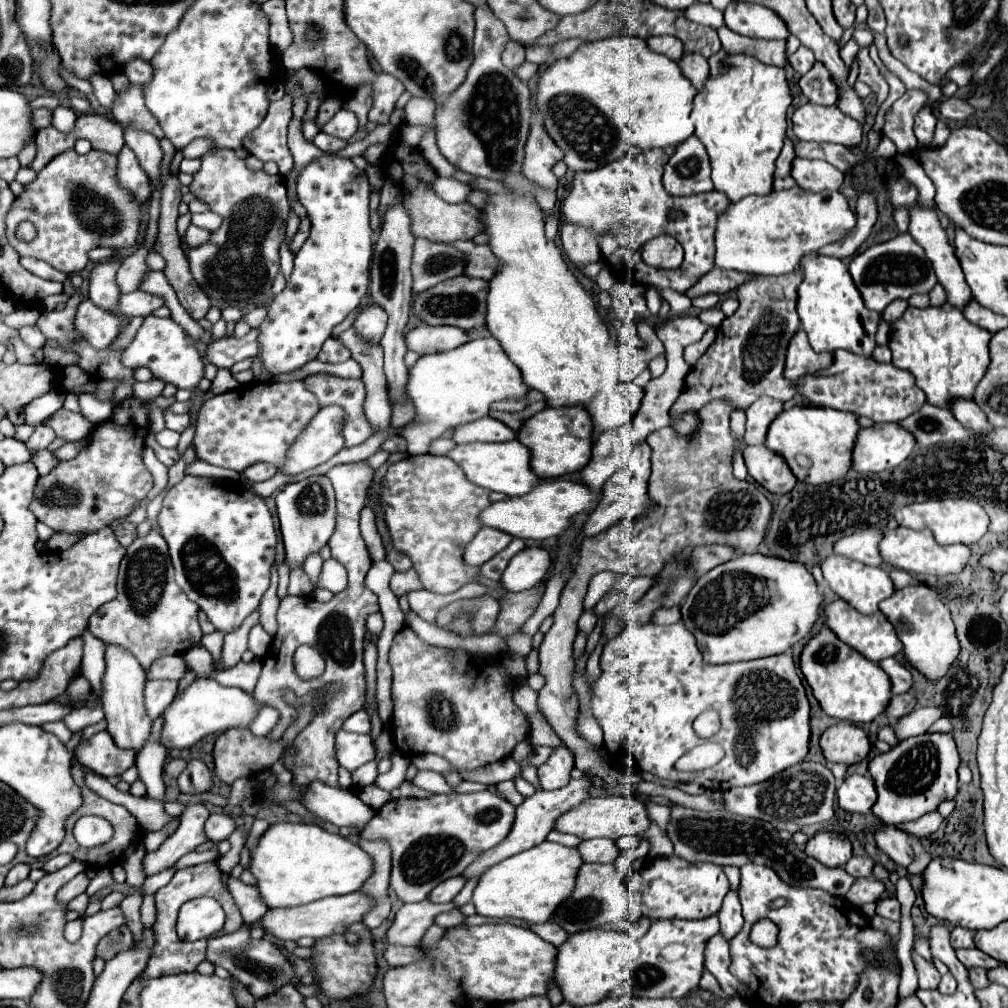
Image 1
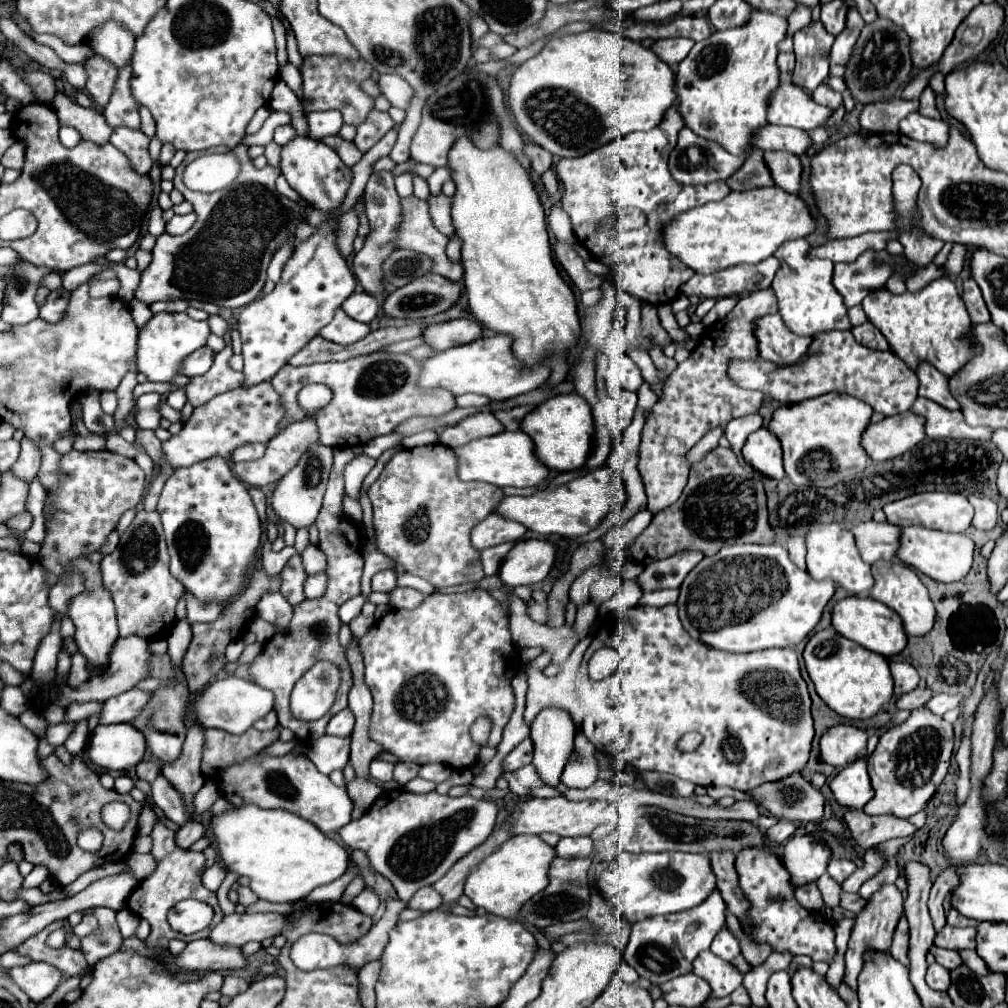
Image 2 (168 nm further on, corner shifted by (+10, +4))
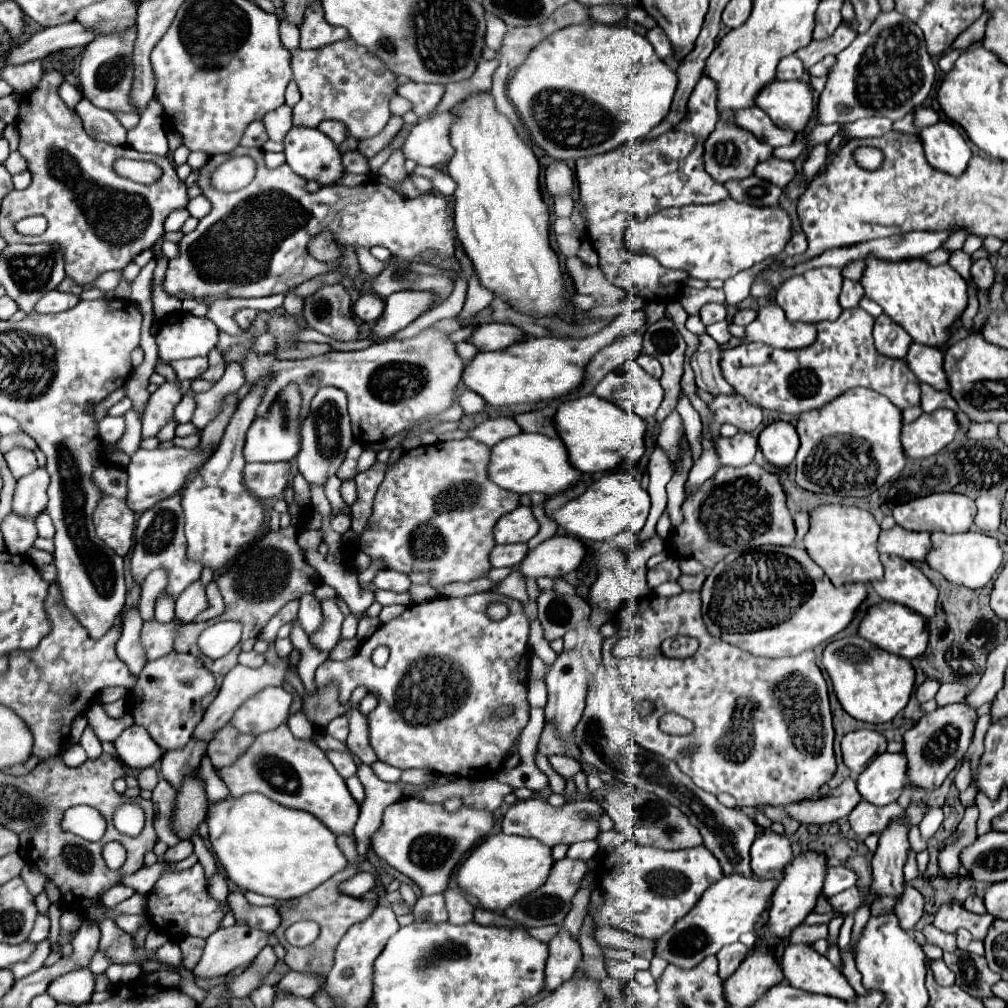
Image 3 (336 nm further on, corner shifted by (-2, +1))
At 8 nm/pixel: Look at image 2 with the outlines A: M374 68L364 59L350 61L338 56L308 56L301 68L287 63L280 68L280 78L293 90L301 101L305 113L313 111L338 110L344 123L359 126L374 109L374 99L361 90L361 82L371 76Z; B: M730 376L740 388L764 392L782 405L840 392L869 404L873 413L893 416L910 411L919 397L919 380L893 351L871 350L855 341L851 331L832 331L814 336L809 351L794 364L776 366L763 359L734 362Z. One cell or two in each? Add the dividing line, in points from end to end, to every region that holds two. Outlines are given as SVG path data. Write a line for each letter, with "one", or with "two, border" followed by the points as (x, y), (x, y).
A: two, border (299, 68), (302, 80), (301, 101)
B: one

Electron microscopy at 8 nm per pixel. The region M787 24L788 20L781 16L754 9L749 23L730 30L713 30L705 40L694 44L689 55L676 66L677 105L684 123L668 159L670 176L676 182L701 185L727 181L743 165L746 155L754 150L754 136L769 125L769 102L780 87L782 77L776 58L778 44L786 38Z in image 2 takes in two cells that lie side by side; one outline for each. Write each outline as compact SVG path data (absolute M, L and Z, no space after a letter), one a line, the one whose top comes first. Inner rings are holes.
M754 9L749 23L730 28L730 30L712 31L702 42L697 42L679 66L676 66L678 85L678 111L684 127L689 128L701 139L709 140L724 148L729 155L743 156L754 150L754 136L764 126L769 125L769 102L780 87L782 79L777 65L778 44L786 38L788 20L769 12Z
M684 127L678 132L677 145L669 154L668 170L673 179L683 185L701 185L720 180L727 181L727 178L740 168L746 159L746 155L732 156L717 143L701 139L689 128Z

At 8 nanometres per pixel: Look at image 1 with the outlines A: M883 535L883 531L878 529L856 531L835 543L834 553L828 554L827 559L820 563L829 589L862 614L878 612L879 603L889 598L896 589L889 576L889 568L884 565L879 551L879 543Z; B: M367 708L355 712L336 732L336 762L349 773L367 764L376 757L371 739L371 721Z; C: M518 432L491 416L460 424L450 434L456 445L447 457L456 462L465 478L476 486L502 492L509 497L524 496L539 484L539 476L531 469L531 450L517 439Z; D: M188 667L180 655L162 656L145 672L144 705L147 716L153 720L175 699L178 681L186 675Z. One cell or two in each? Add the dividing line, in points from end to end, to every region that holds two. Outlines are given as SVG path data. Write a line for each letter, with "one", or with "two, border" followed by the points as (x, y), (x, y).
A: two, border (834, 553), (842, 554), (847, 558), (858, 560), (868, 565), (884, 566)
B: two, border (342, 729), (355, 733), (367, 733), (369, 735)
C: two, border (516, 439), (511, 438), (498, 442), (472, 441), (456, 445)
D: two, border (146, 681), (151, 679), (171, 679), (177, 681)

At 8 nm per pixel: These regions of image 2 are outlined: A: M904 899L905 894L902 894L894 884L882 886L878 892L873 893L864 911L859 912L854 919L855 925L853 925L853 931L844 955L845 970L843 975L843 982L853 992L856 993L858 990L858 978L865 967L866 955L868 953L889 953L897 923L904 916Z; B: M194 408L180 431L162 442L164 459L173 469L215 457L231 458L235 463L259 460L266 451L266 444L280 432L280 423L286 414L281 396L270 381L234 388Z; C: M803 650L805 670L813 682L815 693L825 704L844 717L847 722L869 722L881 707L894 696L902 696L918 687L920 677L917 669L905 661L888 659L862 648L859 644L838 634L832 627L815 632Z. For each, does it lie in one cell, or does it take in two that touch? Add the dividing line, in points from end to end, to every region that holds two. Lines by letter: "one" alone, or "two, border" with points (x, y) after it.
A: one
B: two, border (265, 445), (257, 442), (239, 446), (230, 457)
C: two, border (890, 659), (888, 666), (893, 681), (892, 691), (894, 693)

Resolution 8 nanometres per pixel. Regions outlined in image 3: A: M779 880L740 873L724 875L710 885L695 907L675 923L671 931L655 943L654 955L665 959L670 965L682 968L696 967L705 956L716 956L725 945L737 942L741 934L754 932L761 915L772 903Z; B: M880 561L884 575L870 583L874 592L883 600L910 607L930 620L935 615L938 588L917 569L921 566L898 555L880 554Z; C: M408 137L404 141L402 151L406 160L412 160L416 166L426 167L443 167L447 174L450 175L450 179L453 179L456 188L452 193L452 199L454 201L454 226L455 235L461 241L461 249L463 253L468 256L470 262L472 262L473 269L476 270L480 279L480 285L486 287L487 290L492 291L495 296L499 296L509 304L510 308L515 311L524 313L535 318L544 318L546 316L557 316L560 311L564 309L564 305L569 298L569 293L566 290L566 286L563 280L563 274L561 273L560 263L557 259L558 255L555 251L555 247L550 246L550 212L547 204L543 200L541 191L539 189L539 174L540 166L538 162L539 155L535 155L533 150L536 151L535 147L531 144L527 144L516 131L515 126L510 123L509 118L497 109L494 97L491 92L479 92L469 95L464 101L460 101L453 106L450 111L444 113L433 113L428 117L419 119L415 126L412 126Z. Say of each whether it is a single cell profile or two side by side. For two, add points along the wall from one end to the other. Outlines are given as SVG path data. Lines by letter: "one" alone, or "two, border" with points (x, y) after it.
A: one
B: one
C: two, border (450, 111), (452, 122), (448, 132), (448, 139), (453, 154), (444, 167)

